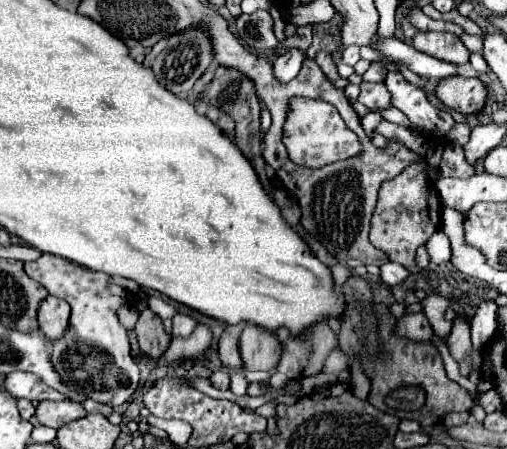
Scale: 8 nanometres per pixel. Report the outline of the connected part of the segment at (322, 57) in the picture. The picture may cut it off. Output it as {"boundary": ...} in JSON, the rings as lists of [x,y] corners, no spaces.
{"boundary":[[[322,50],[322,52],[318,52],[316,62],[320,64],[322,72],[328,76],[328,80],[330,80],[336,88],[344,90],[344,88],[348,86],[348,80],[340,78],[340,74],[338,74],[338,70],[336,70],[336,64],[334,64],[334,60],[332,60],[332,54],[330,54],[330,52],[324,52],[324,50]]]}

